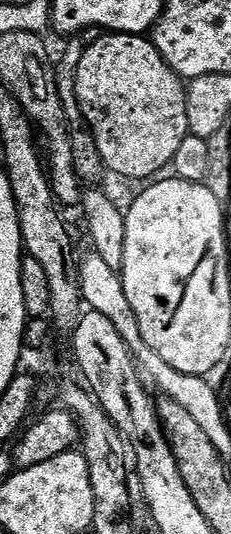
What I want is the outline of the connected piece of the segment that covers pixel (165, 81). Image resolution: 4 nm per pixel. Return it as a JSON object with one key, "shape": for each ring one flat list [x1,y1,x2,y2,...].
{"shape":[[113,32,103,33,102,38,98,38,94,43,87,45,82,51,82,58,79,60,79,66,75,70,74,79,72,81,72,89,76,96,76,106,80,109,81,119,94,137,94,146,99,150,99,155,102,160,103,167,122,178,130,180,145,180,153,179,155,176,161,175,162,169,169,167,176,154,176,150,180,147,181,141,188,135,186,125,186,89,183,79,178,77,173,68,167,64,166,61,160,56,160,52,154,46,153,41,149,37,141,34,115,34]]}

